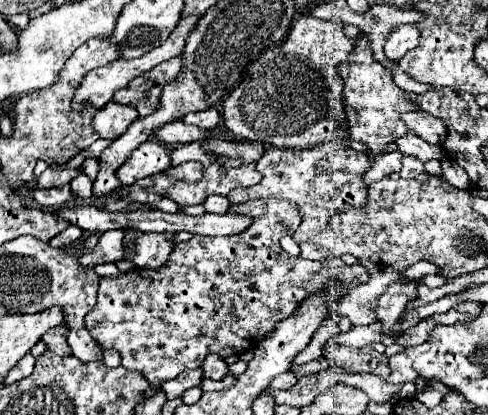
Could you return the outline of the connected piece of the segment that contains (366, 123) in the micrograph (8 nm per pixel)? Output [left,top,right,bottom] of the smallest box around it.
[339,35,417,157]

